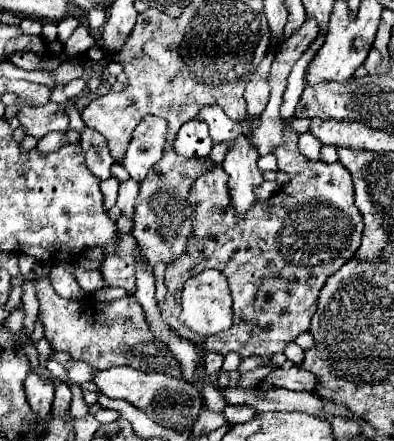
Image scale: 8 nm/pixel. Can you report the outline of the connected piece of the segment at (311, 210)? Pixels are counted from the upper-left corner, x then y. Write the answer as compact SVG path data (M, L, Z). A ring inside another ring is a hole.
M290 120L284 122L286 142L274 150L274 156L278 158L278 170L286 172L290 176L290 182L282 186L282 190L278 190L272 198L254 204L244 218L236 218L230 206L230 194L226 190L228 174L224 174L222 166L216 166L208 174L200 176L188 194L188 202L194 206L194 230L188 238L188 246L184 254L166 266L164 282L168 294L164 302L158 302L158 308L162 310L162 316L168 322L168 326L180 338L190 340L194 346L204 346L204 352L216 352L222 356L228 352L238 352L242 358L272 356L276 352L282 352L288 342L292 342L298 334L310 328L310 318L316 312L320 288L336 270L342 268L342 264L346 264L356 254L360 246L364 222L358 208L354 206L354 188L352 188L350 172L340 162L326 164L322 160L312 162L304 158L298 150L298 134L290 130L288 122ZM204 268L214 268L224 272L234 300L232 328L208 338L200 338L198 334L192 334L192 330L188 330L188 326L184 326L178 318L182 284Z

